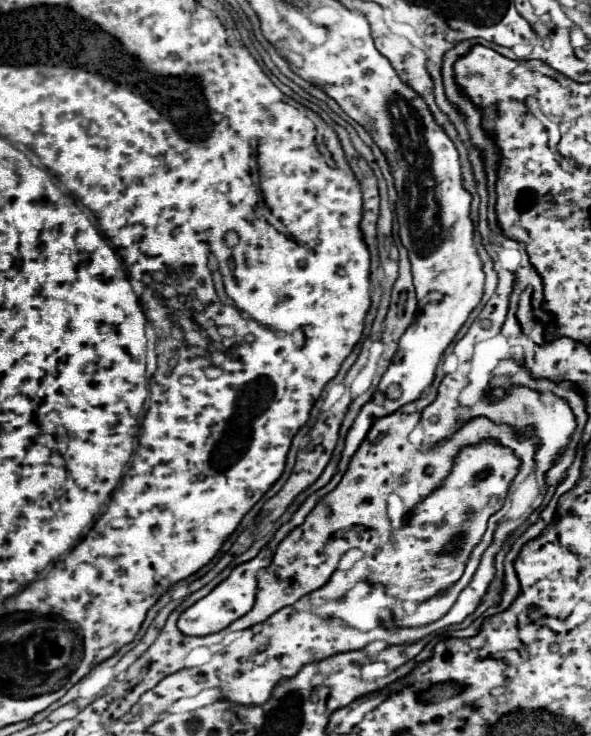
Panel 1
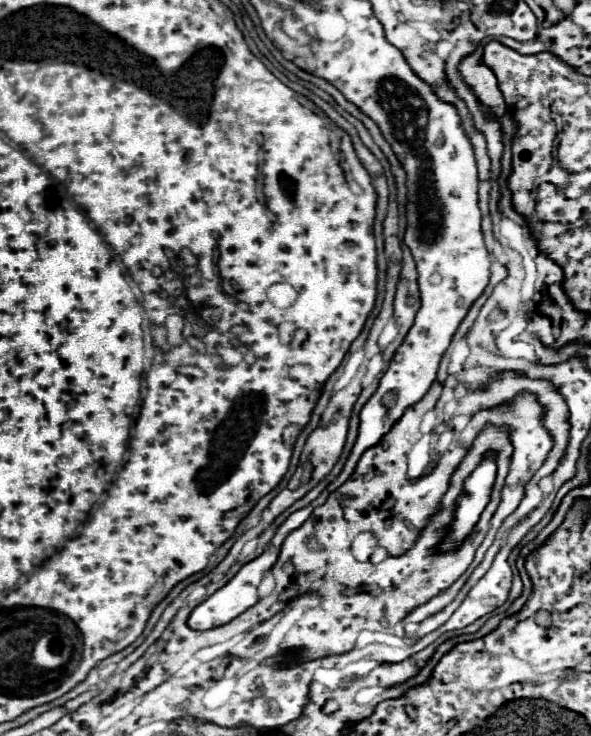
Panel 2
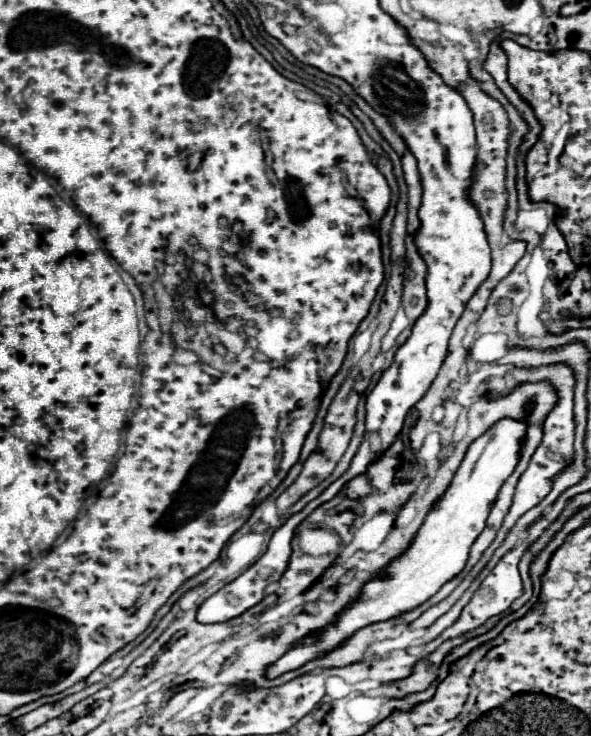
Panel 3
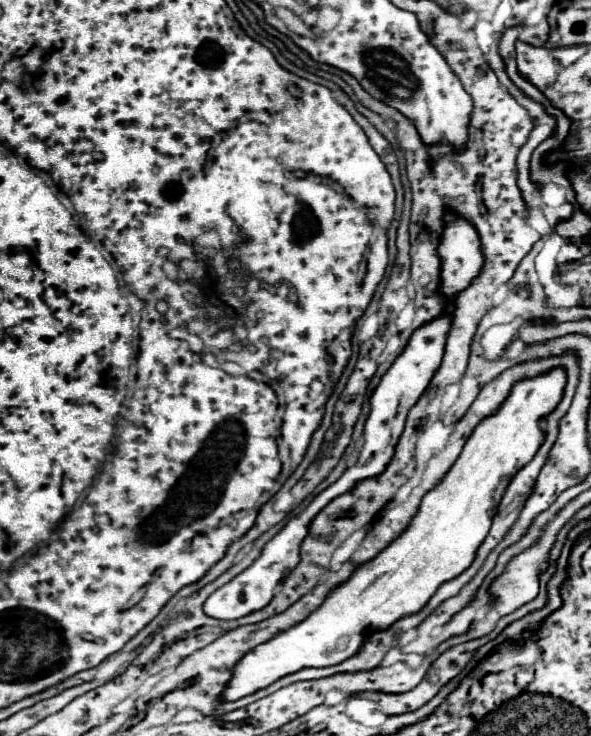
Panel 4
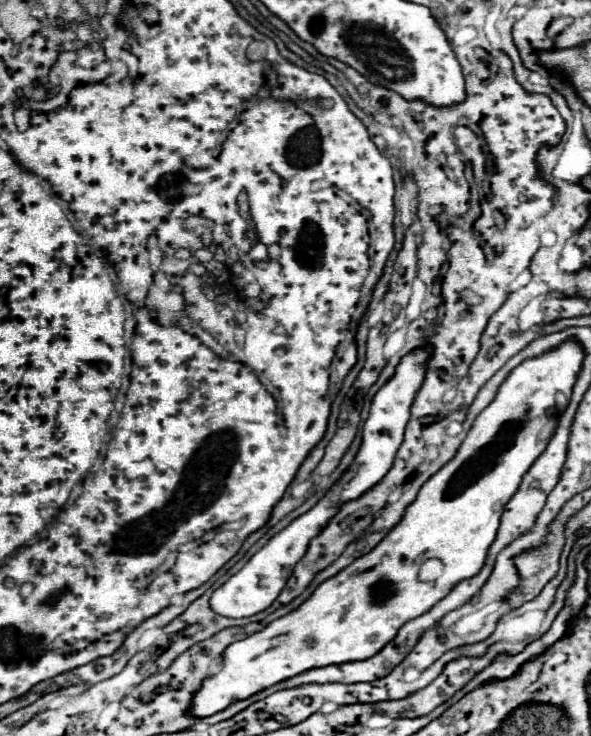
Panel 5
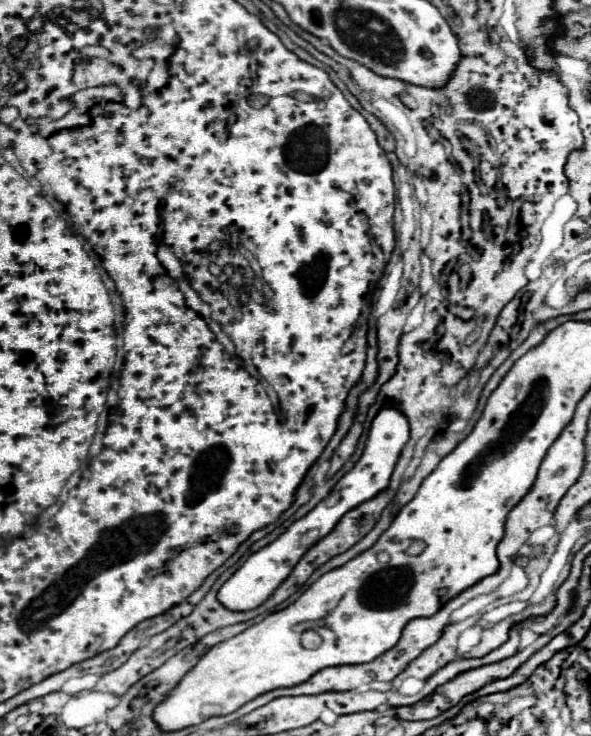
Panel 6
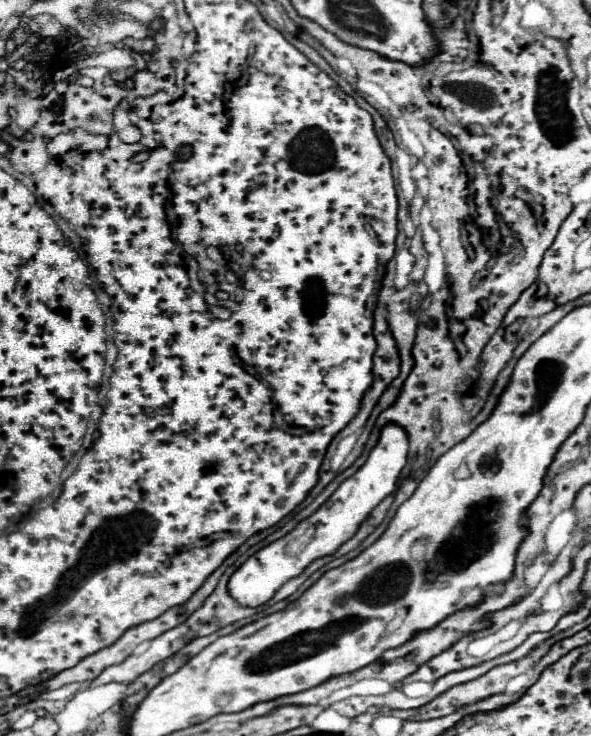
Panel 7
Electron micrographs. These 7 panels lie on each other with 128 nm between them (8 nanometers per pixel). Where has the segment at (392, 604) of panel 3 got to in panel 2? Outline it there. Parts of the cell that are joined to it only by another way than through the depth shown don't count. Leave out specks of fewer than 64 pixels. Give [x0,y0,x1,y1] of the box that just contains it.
[442,456,496,550]

